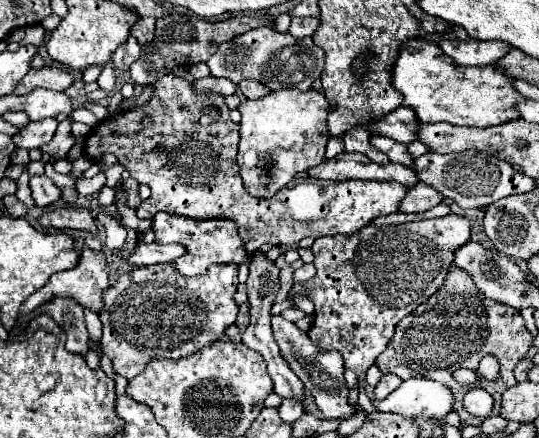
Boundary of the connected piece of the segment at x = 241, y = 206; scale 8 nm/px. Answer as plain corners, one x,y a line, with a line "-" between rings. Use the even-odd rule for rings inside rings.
164,75
154,85
154,97
148,105
134,111
120,111
94,127
86,139
86,155
96,161
106,151
116,151
124,169
140,183
148,183
152,195
138,207
138,217
148,219
158,211
212,219
224,217
238,225
240,237
248,253
254,253
260,245
292,245
304,237
324,235
350,235
366,227
376,217
400,213
400,203
406,195
406,187
400,183
378,181
344,181
328,183
318,179
296,177
290,187
278,191
272,199
252,197
238,173
236,153
240,141
240,127
230,119
230,109
222,95
204,93
196,95
188,79
176,75
-
206,107
220,111
218,119
210,125
200,125
200,115
-
152,117
152,125
144,127
142,121

